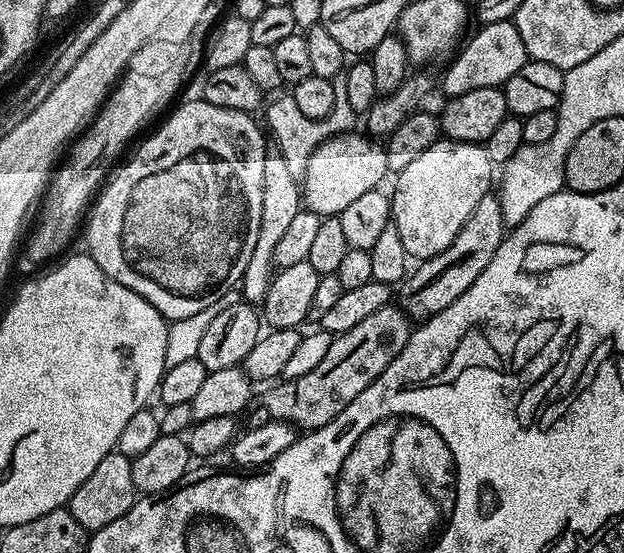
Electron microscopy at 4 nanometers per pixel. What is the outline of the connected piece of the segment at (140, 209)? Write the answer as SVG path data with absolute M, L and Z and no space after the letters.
M201 98L180 104L165 117L167 120L138 149L137 147L133 149L134 157L126 165L123 163L109 177L108 183L97 193L84 224L85 251L94 259L96 266L100 266L100 270L104 270L108 278L120 282L120 286L140 294L140 298L144 298L170 322L191 318L192 314L207 309L208 306L219 301L224 294L241 285L244 270L248 270L248 258L252 258L252 249L256 247L256 234L260 234L260 205L264 199L264 160L268 147L263 129L258 129L258 124L254 121L255 117L249 112L224 110L224 106L212 106Z

